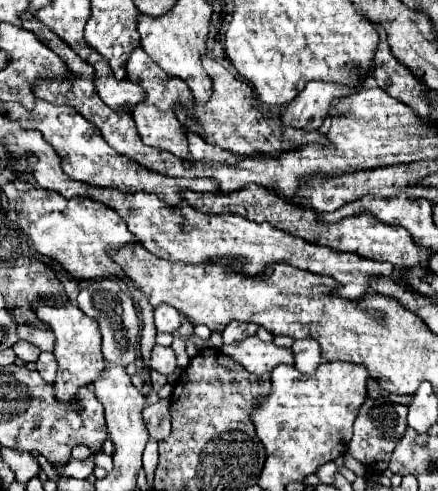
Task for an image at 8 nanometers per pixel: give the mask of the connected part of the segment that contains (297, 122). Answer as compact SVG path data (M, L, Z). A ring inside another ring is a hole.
M310 81L304 91L286 107L280 115L282 123L302 131L318 131L322 121L328 117L330 103L334 99L346 97L350 91L356 93L352 87L340 87L336 83L322 83Z

